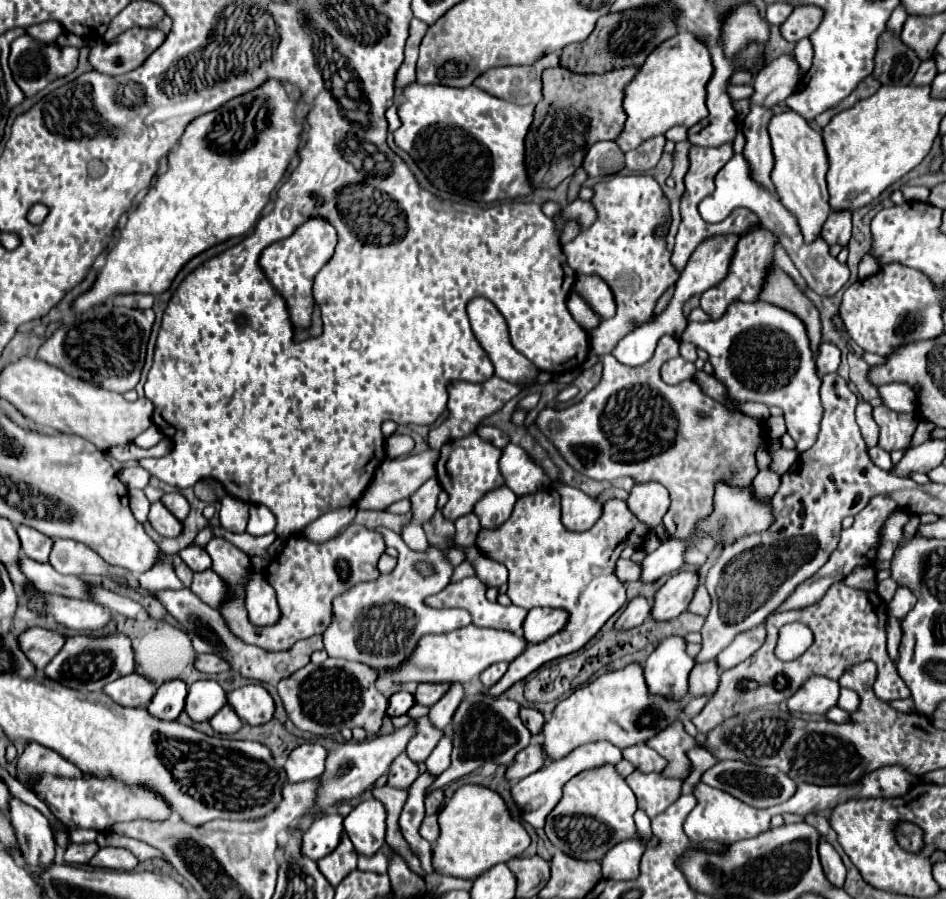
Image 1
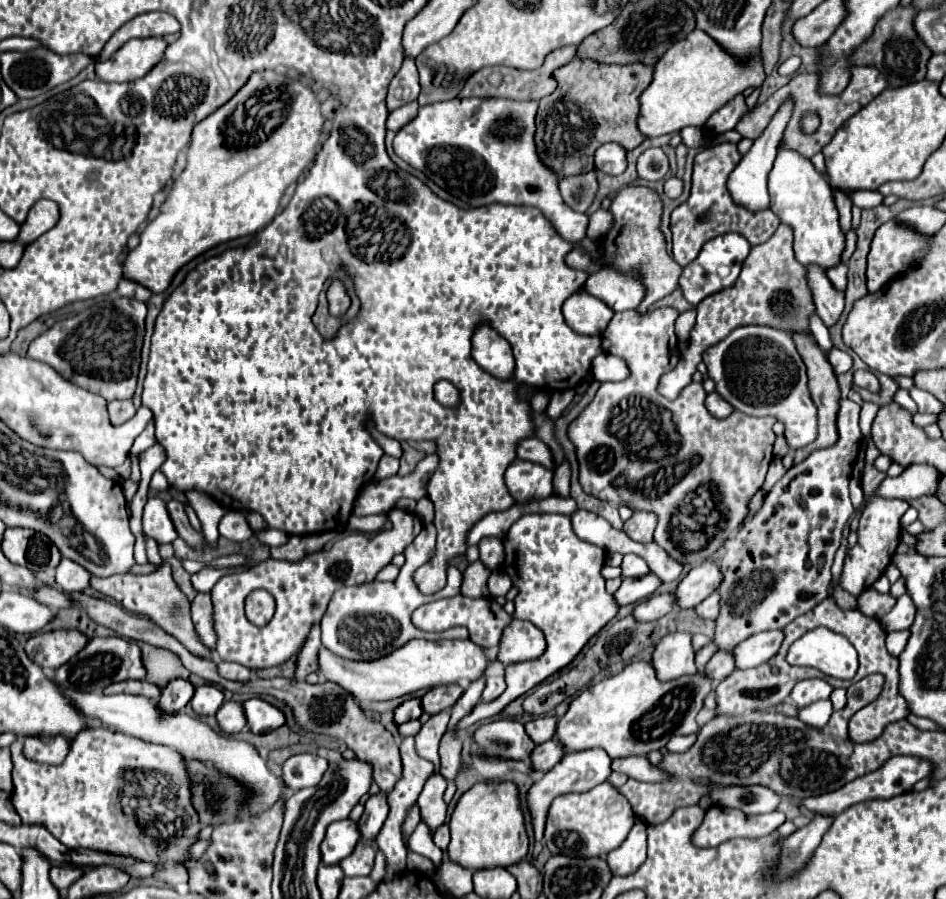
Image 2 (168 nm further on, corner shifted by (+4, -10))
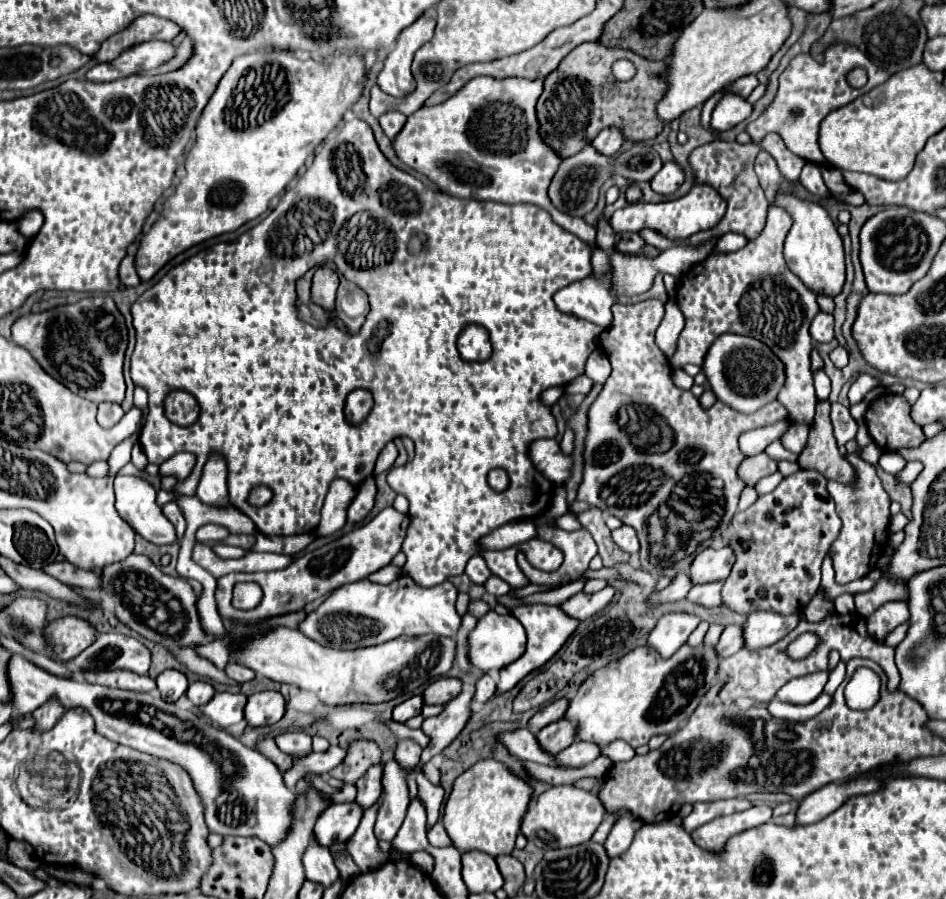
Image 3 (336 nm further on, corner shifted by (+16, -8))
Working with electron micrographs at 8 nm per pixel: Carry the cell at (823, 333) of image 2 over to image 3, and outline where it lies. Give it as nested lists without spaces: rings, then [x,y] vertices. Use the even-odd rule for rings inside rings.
[[[824,371],[822,373],[814,373],[814,385],[816,385],[818,401],[828,399],[828,395],[830,395],[830,379],[828,379],[828,375]]]

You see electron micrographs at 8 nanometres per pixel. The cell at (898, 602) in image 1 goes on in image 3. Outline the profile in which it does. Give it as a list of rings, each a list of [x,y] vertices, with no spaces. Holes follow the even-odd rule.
[[[890,601],[886,605],[882,605],[880,609],[876,609],[876,613],[872,613],[866,619],[866,627],[870,637],[874,637],[876,641],[884,641],[886,635],[898,627],[900,623],[908,621],[910,613],[908,613],[908,605],[904,601]]]

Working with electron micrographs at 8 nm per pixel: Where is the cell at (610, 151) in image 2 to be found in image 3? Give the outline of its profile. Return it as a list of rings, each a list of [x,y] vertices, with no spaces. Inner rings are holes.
[[[606,127],[606,129],[602,129],[598,135],[596,135],[596,139],[592,141],[592,145],[600,151],[600,153],[604,153],[604,155],[614,155],[614,153],[618,153],[618,149],[624,145],[624,141],[626,141],[626,137],[624,137],[624,133],[622,133],[622,129],[610,129],[610,127]]]

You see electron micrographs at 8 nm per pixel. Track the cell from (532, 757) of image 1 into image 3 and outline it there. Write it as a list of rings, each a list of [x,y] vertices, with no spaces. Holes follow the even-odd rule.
[[[558,719],[550,725],[546,725],[540,733],[538,733],[538,741],[540,745],[544,745],[544,749],[548,749],[548,753],[556,755],[562,749],[566,749],[568,745],[574,743],[576,739],[576,723],[568,721],[568,719]]]

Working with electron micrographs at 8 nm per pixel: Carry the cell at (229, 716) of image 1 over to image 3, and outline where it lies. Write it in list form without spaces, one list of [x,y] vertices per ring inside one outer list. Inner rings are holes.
[[[216,693],[204,707],[202,713],[210,717],[218,727],[226,729],[228,725],[234,725],[244,719],[244,707],[248,697],[244,693]]]

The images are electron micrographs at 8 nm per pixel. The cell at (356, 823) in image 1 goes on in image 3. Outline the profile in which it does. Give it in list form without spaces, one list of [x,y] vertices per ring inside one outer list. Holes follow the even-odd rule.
[[[384,763],[372,765],[372,767],[364,773],[364,777],[360,777],[360,781],[356,783],[356,787],[358,787],[358,797],[356,797],[356,801],[358,801],[364,809],[372,807],[372,805],[378,801],[380,793],[382,793],[382,771],[384,771]]]

